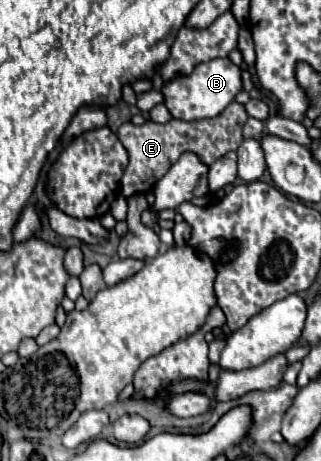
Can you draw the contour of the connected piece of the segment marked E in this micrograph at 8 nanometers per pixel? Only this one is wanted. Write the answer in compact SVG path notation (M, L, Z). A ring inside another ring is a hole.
M231 102L219 116L199 120L199 122L179 122L173 118L167 124L157 124L151 120L147 120L143 126L135 126L133 122L121 124L117 130L117 136L129 154L129 166L125 168L123 178L119 182L121 194L125 198L129 198L133 194L151 192L153 186L157 184L157 180L167 174L167 170L179 160L179 156L183 152L195 152L195 154L199 154L199 158L205 164L211 166L217 158L221 158L223 154L237 150L241 146L241 142L243 142L241 128L247 122L247 118L249 116L247 116L245 108L237 102Z

